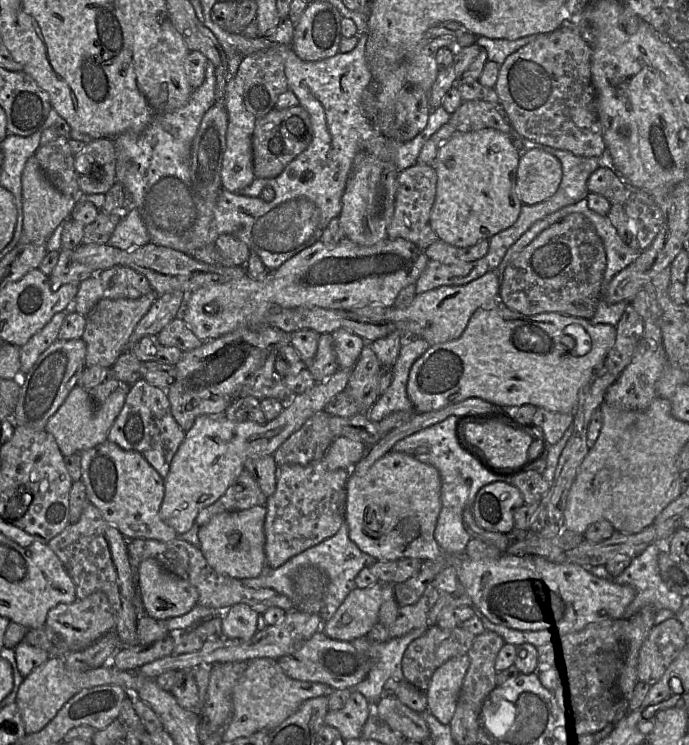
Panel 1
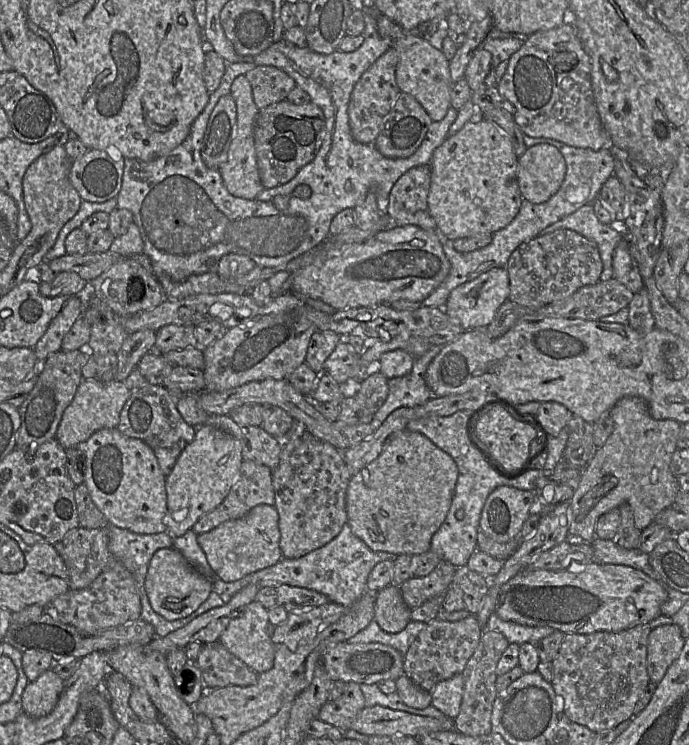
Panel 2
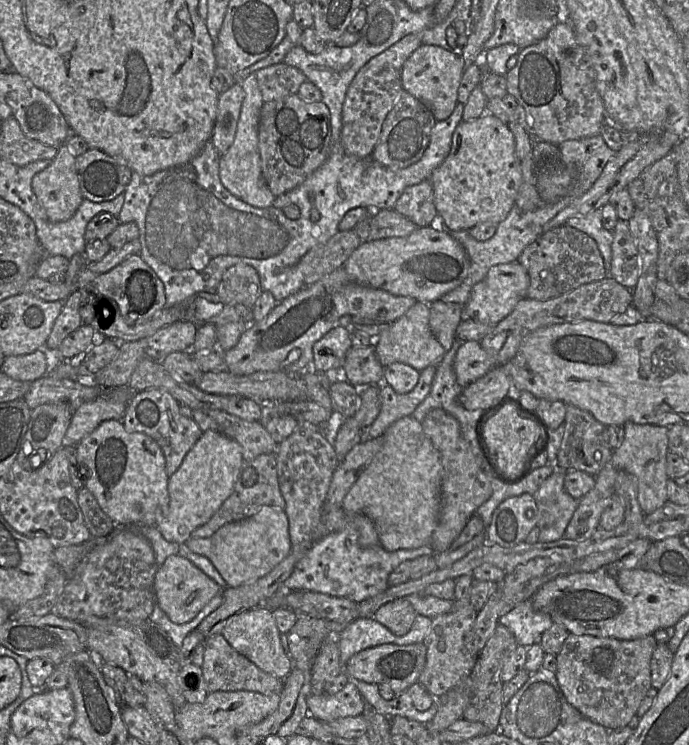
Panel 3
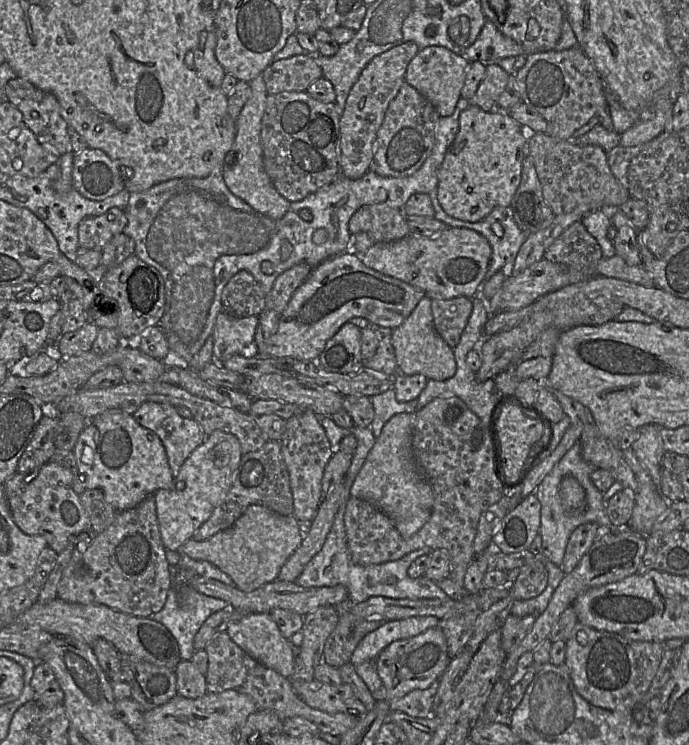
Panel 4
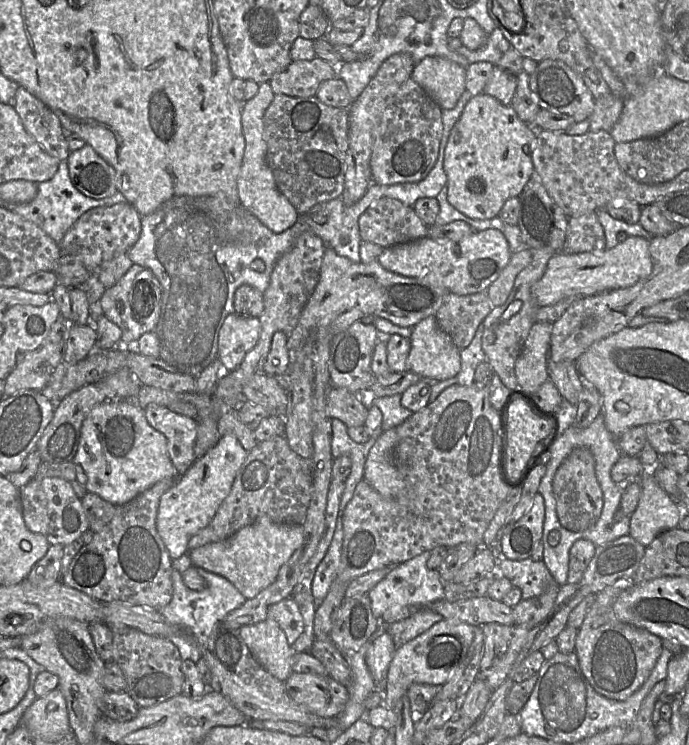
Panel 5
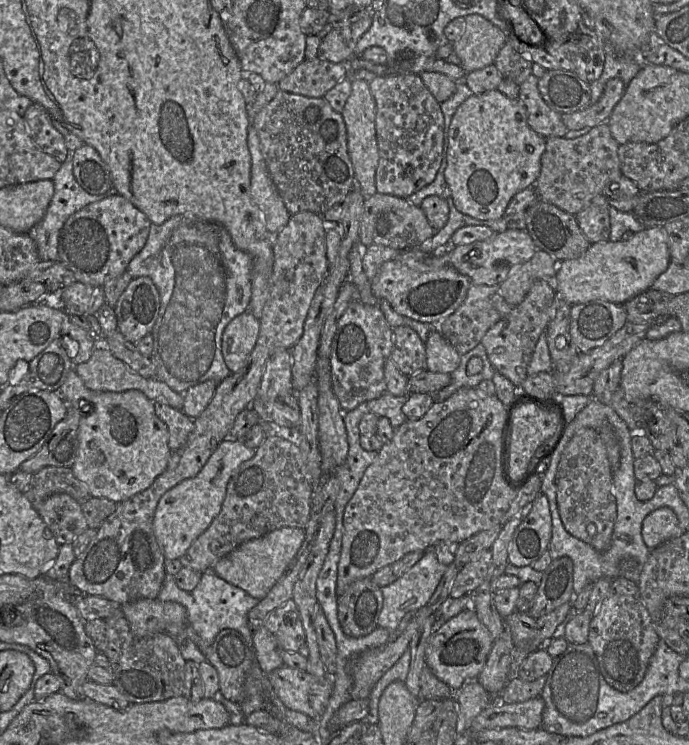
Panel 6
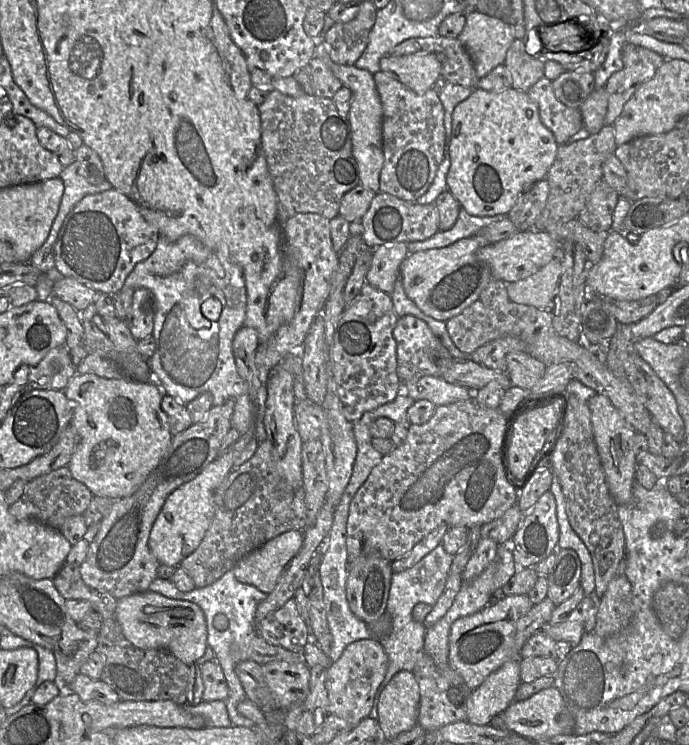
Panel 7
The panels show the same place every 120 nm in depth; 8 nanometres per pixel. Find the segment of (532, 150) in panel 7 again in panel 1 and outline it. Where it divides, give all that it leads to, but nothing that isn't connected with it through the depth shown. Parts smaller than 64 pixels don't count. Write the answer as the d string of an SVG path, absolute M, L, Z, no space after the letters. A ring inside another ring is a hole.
M492 128L459 132L438 148L431 164L437 175L430 225L437 238L459 248L489 240L517 220L522 202L516 193L516 175L522 151L512 136Z

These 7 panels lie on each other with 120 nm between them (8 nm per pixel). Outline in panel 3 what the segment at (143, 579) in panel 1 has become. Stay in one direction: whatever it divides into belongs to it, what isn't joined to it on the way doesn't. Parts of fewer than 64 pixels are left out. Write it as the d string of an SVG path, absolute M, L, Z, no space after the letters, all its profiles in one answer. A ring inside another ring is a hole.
M179 554L167 557L159 566L154 579L156 604L175 624L184 624L192 620L213 597L221 593L222 589L201 569Z

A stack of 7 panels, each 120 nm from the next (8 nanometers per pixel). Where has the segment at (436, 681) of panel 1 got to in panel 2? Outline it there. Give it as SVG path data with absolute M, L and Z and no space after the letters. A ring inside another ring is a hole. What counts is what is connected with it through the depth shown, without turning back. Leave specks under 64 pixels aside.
M462 674L438 682L430 692L431 705L440 710L448 719L454 720L460 711L464 681Z

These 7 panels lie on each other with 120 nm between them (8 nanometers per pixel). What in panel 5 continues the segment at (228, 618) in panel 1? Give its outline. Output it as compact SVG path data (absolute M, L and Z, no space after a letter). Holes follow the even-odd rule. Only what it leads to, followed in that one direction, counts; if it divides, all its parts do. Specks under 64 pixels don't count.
M273 620L244 625L239 634L254 658L274 677L285 681L293 672L291 657L294 653L286 635Z

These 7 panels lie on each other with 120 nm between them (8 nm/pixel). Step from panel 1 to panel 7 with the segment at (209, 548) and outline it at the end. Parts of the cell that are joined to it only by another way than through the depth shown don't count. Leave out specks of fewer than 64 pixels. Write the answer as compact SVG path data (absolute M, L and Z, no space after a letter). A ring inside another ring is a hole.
M290 530L252 551L232 569L236 579L270 594L285 565L299 552L303 531Z

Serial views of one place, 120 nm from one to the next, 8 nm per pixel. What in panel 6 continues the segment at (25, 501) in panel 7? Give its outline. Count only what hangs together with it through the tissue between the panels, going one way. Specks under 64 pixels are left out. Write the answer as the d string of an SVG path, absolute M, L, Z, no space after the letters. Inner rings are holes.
M47 466L34 473L24 495L38 511L53 494L66 493L81 505L92 496L85 483L77 479L70 467Z

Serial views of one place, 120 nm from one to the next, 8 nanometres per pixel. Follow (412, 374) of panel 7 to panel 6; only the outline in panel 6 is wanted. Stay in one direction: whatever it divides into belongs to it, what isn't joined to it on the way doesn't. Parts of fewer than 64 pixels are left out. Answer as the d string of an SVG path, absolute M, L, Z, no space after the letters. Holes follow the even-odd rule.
M398 326L393 329L393 349L390 359L399 371L407 376L426 370L425 343L412 328Z

